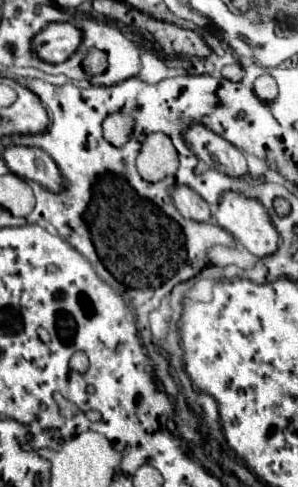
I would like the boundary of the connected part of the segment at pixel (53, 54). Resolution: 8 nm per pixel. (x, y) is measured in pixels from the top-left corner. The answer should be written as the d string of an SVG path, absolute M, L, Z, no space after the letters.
M50 23L34 37L34 49L48 63L66 61L82 43L82 31L72 23Z

